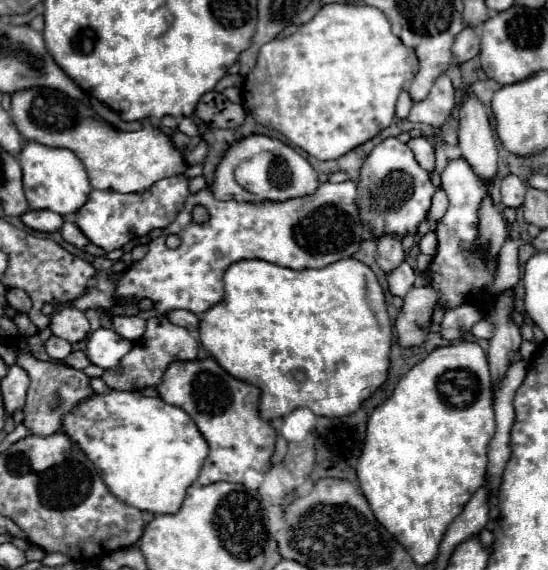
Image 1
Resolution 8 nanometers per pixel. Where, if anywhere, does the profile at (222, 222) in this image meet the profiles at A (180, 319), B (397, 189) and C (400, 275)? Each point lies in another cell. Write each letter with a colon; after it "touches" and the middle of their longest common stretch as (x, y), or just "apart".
A: touches (184, 309)
B: touches (358, 208)
C: apart

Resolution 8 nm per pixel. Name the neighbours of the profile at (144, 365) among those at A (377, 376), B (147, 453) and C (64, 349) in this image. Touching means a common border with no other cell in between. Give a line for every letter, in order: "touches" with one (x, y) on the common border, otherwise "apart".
A: touches (198, 343)
B: touches (128, 390)
C: apart

